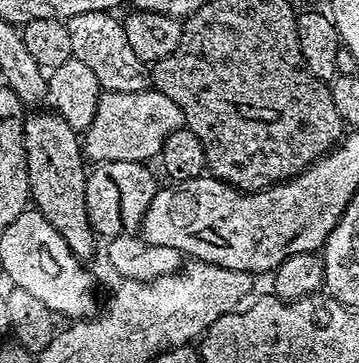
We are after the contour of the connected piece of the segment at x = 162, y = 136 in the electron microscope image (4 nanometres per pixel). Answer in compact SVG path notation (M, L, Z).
M104 92L97 104L93 122L82 136L82 151L89 161L125 160L148 162L159 157L160 147L174 134L185 127L184 115L166 94L147 92Z

